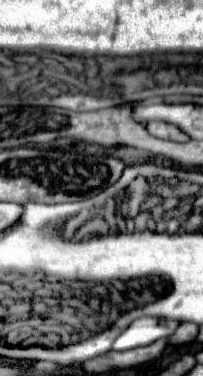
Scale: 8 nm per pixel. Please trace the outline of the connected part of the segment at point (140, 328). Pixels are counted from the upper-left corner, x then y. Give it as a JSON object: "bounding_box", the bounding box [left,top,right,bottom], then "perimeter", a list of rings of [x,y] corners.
{"bounding_box":[113,317,177,351],"perimeter":[[[141,317],[135,319],[113,343],[115,351],[127,351],[127,349],[135,349],[135,347],[145,347],[149,343],[155,343],[159,339],[169,337],[175,329],[177,329],[177,321],[169,321],[169,319],[161,319],[161,325],[157,327],[157,317]]]}

